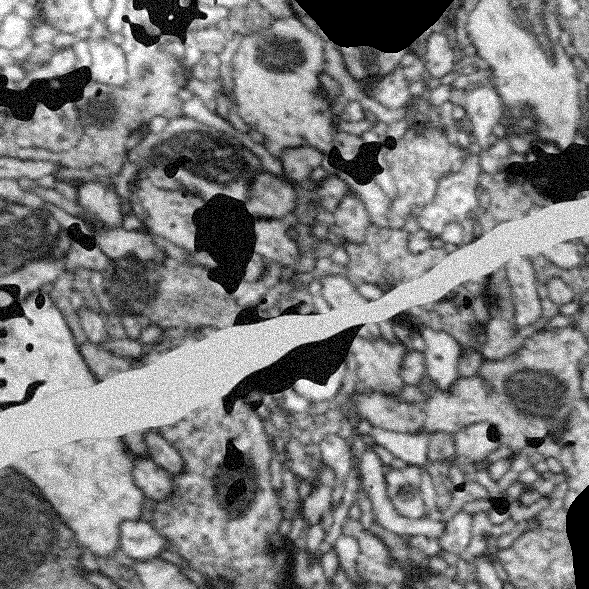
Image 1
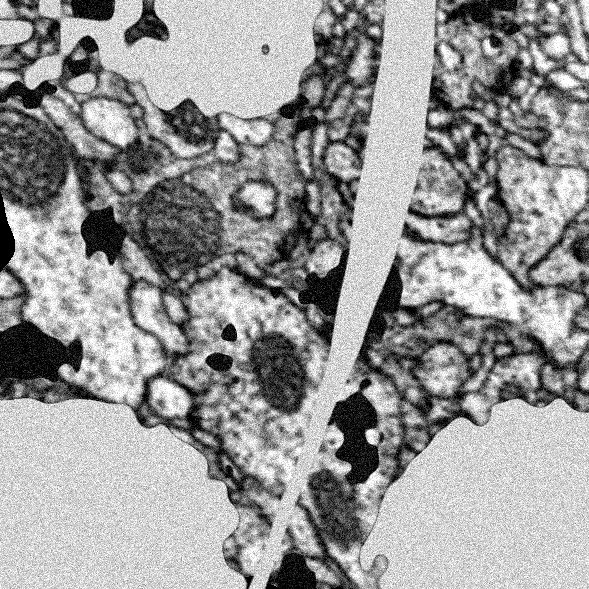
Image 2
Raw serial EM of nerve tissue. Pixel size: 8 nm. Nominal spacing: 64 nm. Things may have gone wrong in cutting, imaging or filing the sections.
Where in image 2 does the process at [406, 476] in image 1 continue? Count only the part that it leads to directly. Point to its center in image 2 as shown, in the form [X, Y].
[513, 389]

